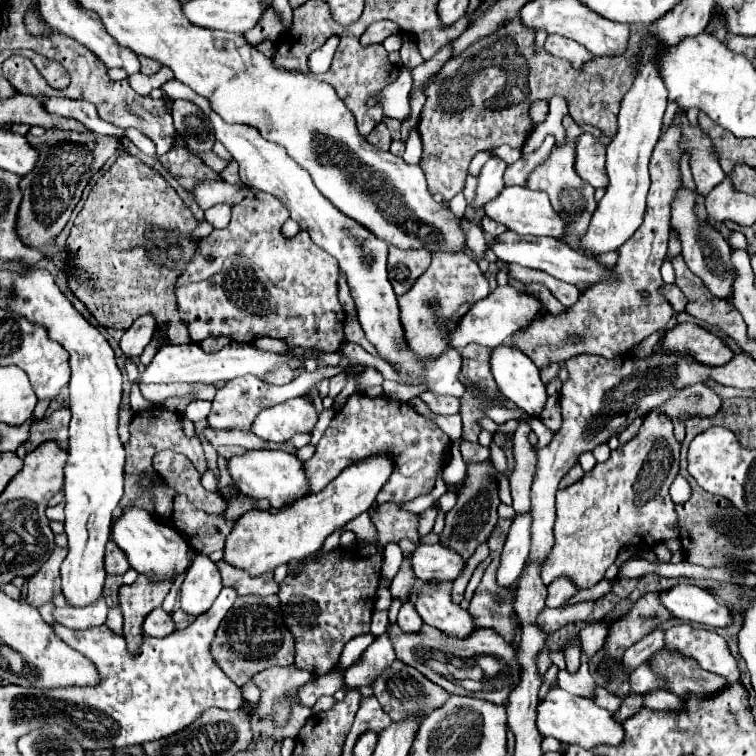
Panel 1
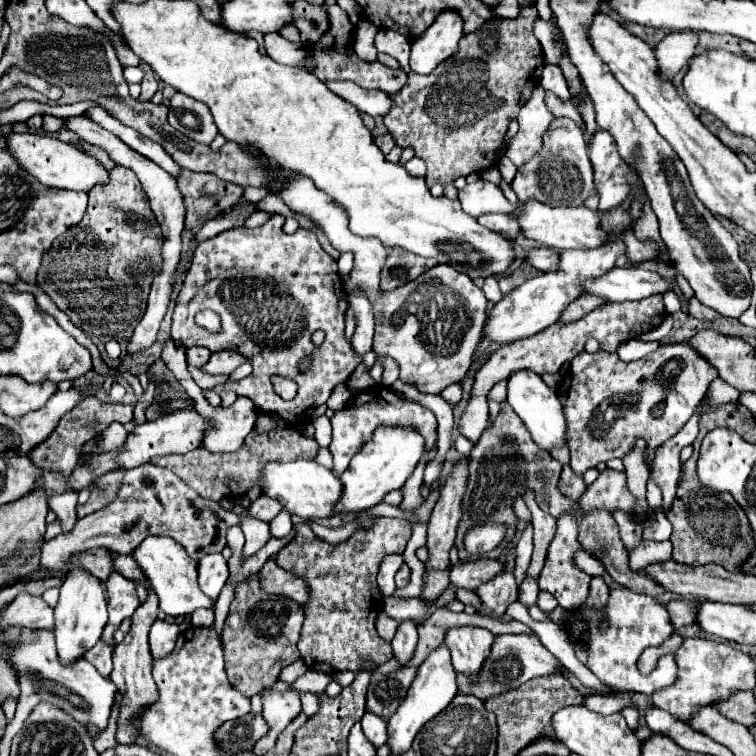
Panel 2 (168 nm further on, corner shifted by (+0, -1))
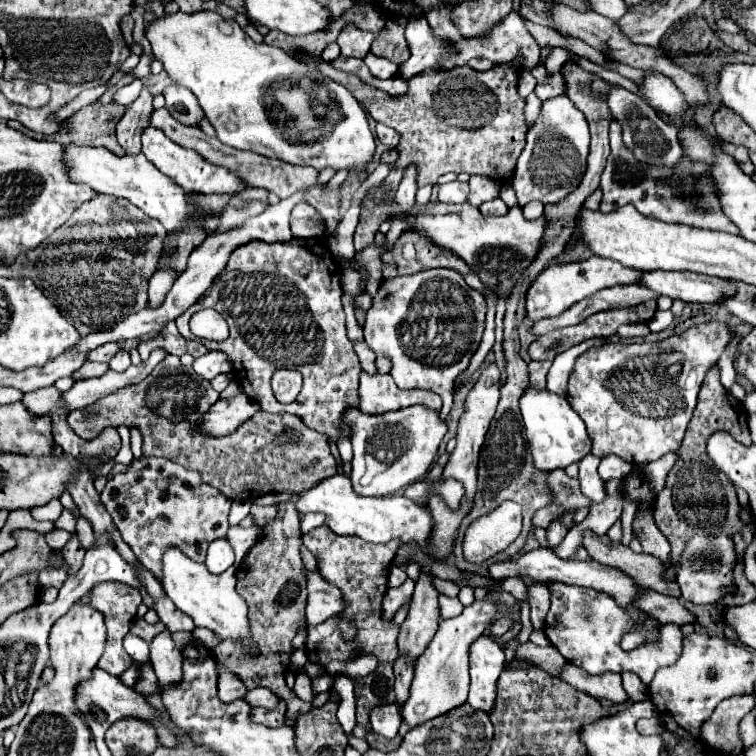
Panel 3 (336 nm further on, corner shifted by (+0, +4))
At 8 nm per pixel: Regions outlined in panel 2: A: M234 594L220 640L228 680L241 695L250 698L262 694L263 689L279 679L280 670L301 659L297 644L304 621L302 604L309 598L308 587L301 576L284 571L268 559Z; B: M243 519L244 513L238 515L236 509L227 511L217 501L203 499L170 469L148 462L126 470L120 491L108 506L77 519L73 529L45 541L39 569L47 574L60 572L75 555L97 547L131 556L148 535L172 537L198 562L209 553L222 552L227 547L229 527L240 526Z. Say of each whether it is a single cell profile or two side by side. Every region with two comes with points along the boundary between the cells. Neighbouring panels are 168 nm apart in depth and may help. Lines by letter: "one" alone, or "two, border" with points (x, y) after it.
A: two, border (257, 574), (259, 586), (263, 590), (273, 595), (283, 595), (292, 598), (301, 604)
B: one

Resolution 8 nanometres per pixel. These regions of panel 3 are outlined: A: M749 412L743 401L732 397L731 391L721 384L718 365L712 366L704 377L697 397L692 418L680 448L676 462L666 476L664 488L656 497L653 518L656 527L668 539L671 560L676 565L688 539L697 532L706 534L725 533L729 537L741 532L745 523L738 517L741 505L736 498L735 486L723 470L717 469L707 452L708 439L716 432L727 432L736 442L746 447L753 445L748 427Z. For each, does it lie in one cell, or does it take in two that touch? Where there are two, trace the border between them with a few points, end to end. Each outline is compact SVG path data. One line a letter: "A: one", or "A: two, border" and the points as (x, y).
A: one

